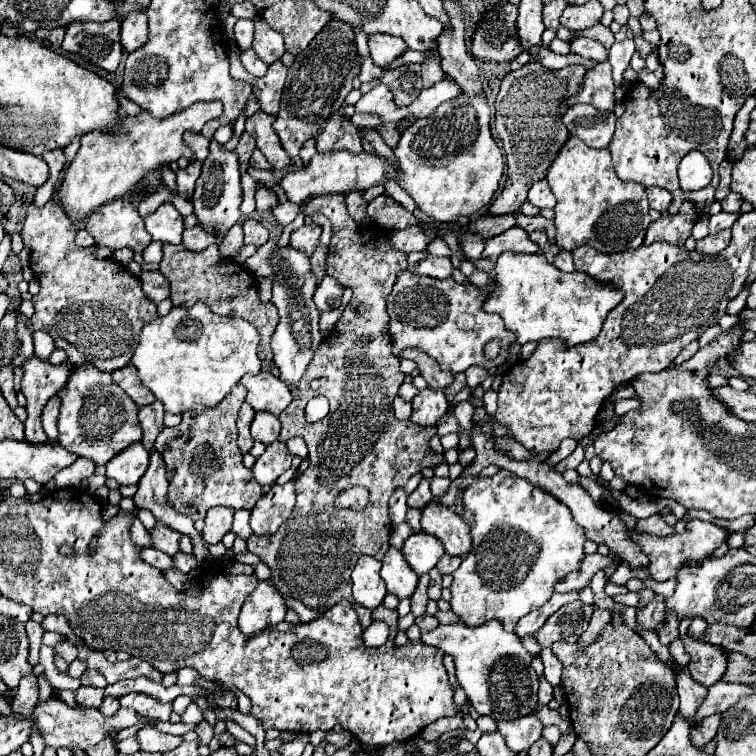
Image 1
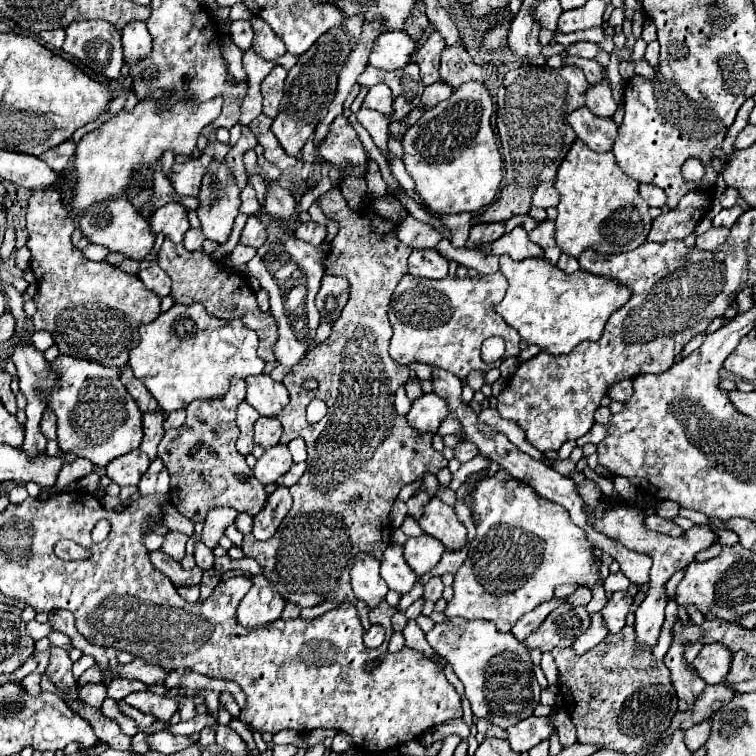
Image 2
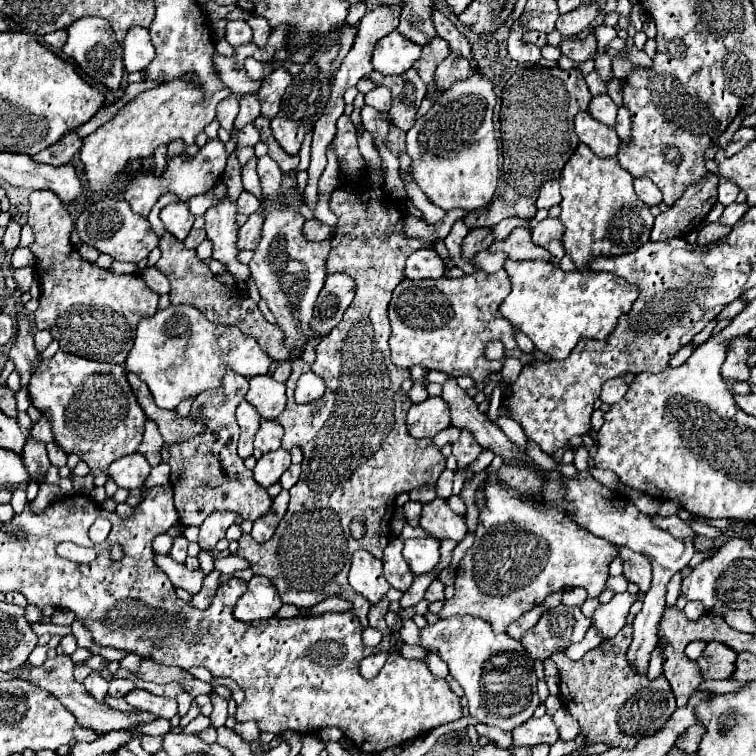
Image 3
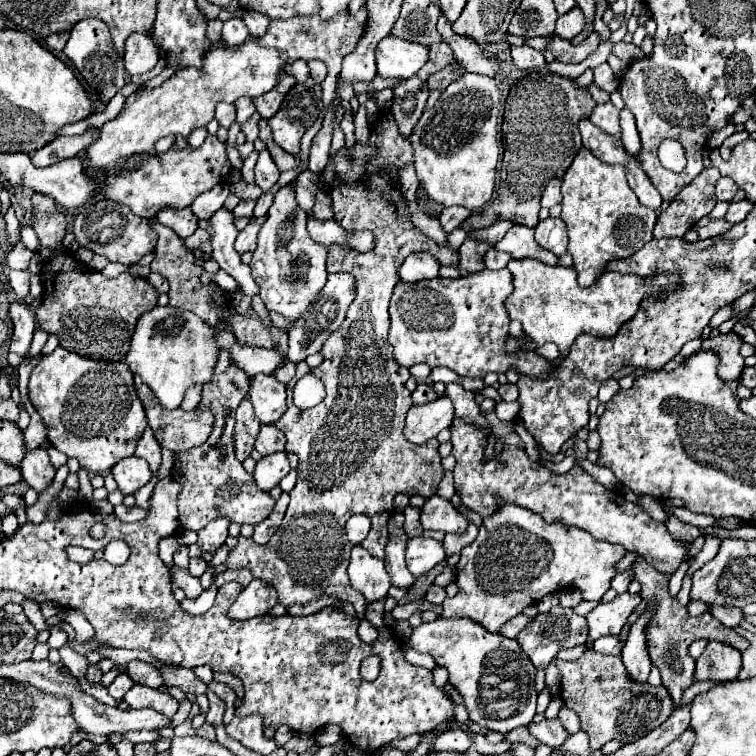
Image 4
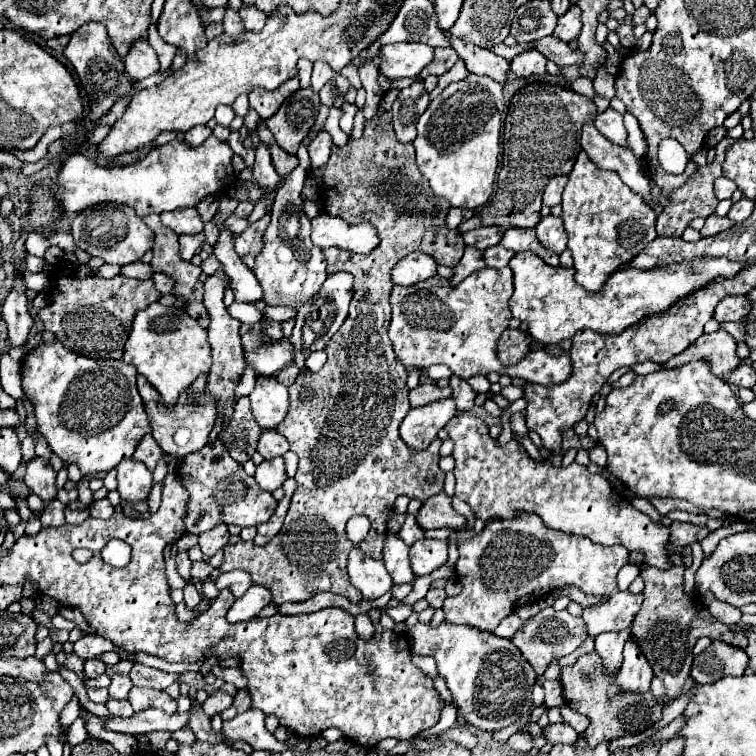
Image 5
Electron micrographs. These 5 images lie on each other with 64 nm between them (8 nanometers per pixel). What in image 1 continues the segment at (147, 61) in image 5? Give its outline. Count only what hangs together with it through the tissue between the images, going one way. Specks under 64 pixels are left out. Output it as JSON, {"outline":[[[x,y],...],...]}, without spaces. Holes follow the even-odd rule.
{"outline":[[[146,8],[128,12],[122,22],[122,46],[132,52],[136,46],[144,44],[148,38],[148,14]]]}

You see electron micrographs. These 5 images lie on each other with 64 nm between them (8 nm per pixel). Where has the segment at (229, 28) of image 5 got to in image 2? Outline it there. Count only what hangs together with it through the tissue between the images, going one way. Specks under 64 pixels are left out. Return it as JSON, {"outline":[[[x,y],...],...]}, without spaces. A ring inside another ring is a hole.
{"outline":[[[236,20],[230,26],[230,34],[232,34],[232,42],[240,48],[240,50],[248,50],[252,46],[252,26],[248,20]]]}

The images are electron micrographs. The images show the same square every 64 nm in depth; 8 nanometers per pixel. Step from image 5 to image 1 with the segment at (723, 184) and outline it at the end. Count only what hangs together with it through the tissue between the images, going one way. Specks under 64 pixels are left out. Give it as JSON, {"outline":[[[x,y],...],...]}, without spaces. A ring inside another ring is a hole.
{"outline":[[[730,192],[724,200],[722,200],[722,210],[728,214],[740,214],[740,206],[742,206],[742,198],[734,192]]]}

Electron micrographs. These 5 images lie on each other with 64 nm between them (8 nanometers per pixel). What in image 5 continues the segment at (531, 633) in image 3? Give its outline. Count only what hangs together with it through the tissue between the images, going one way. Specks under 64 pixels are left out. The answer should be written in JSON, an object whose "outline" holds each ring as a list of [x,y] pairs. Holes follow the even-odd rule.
{"outline":[[[550,606],[542,612],[538,612],[534,618],[526,620],[524,626],[514,634],[512,642],[518,646],[518,650],[524,654],[524,658],[532,664],[536,674],[542,676],[552,658],[562,658],[562,656],[574,652],[580,646],[580,642],[584,642],[586,636],[588,636],[588,632],[586,632],[586,622],[582,620],[582,616],[572,616],[568,610],[558,612]]]}

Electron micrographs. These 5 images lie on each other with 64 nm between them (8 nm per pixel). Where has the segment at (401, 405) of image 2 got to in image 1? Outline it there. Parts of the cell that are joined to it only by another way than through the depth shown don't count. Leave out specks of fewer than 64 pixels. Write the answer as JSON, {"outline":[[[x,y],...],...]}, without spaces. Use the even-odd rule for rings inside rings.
{"outline":[[[394,398],[394,412],[396,412],[396,418],[400,418],[400,420],[406,420],[406,418],[410,418],[410,414],[412,414],[412,404],[410,402],[404,402],[402,398]]]}

